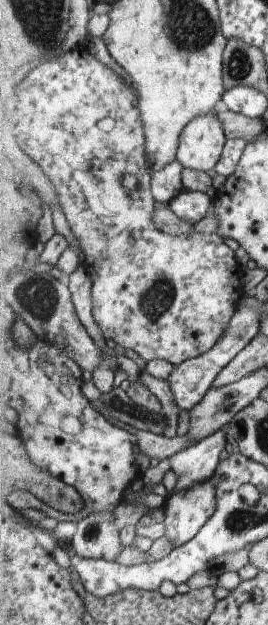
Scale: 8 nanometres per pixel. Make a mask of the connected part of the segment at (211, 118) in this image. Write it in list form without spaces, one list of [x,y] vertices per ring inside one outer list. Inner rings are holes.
[[[218,110],[199,115],[182,131],[176,159],[185,168],[203,172],[215,170],[227,141],[217,112]]]

